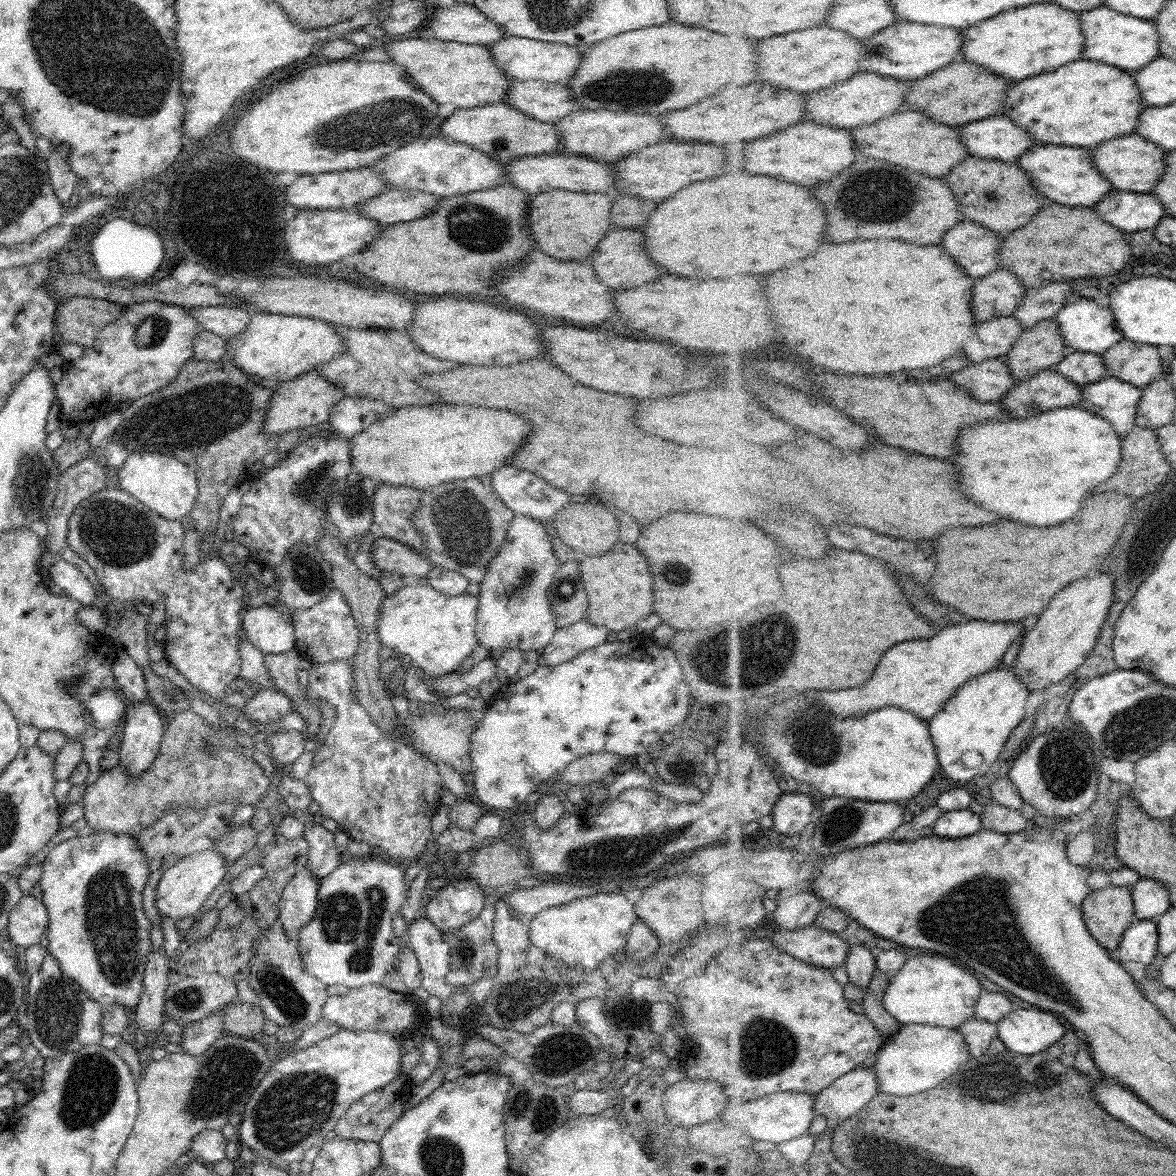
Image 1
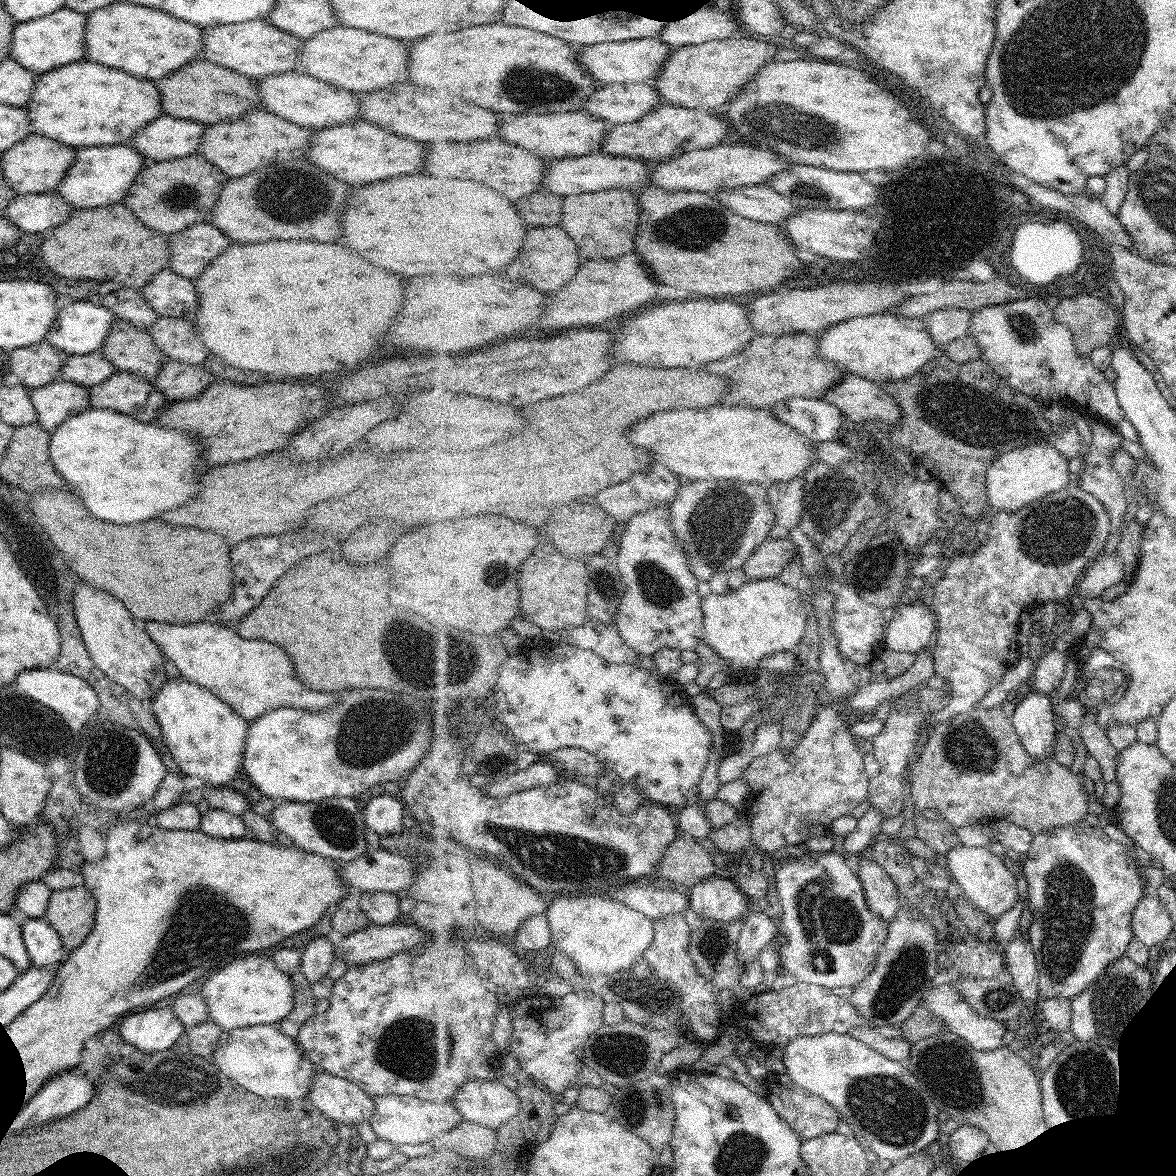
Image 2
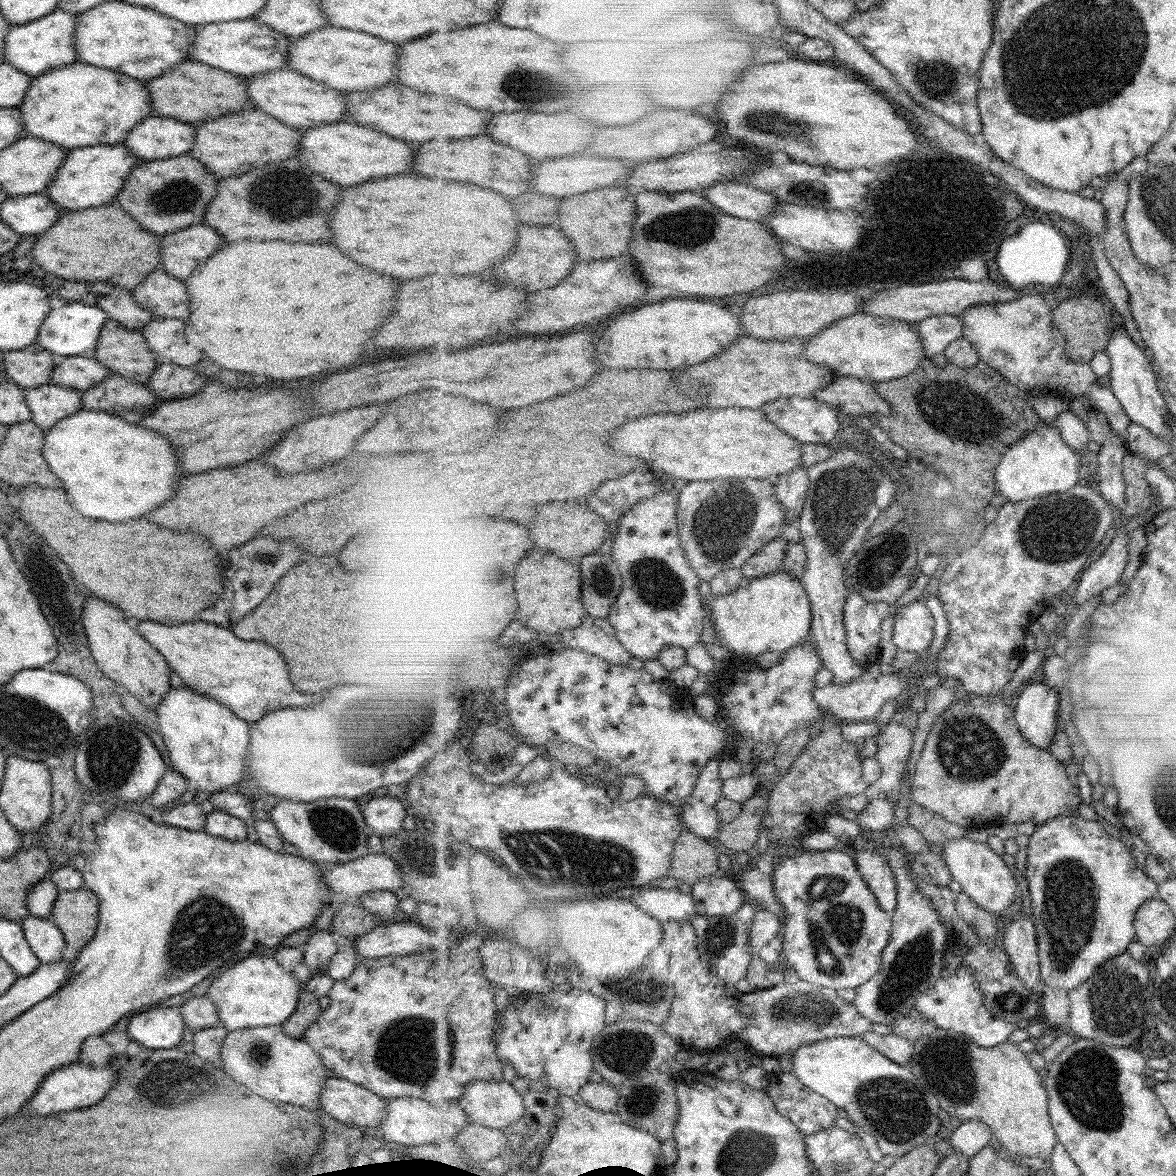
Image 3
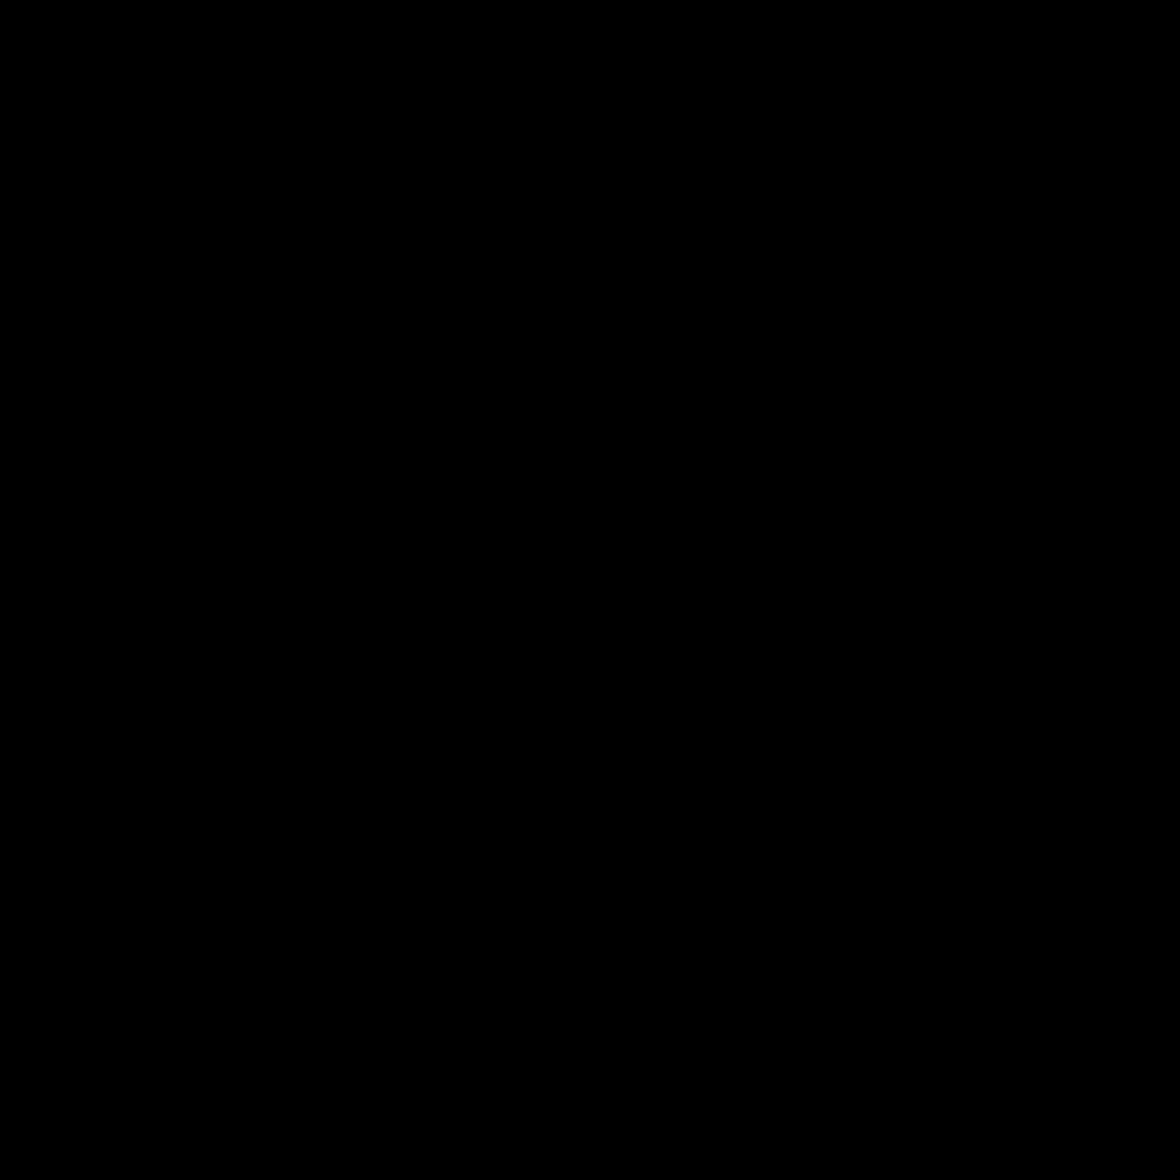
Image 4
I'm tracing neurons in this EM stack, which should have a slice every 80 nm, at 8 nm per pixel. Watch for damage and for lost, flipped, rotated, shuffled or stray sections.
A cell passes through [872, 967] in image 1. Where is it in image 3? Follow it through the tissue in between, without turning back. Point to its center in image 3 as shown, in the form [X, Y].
[316, 955]

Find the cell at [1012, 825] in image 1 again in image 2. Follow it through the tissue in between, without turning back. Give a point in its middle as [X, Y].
[185, 817]

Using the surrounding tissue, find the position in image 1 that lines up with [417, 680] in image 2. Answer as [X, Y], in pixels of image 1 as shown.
[758, 680]

